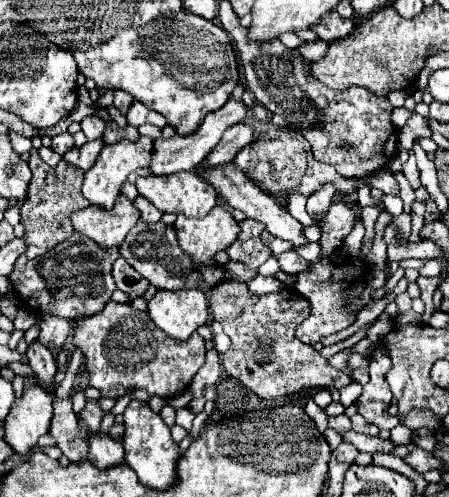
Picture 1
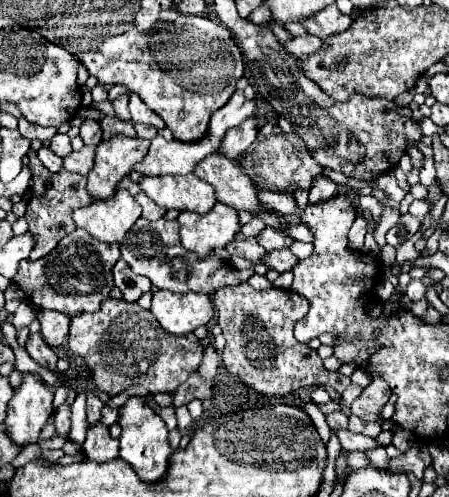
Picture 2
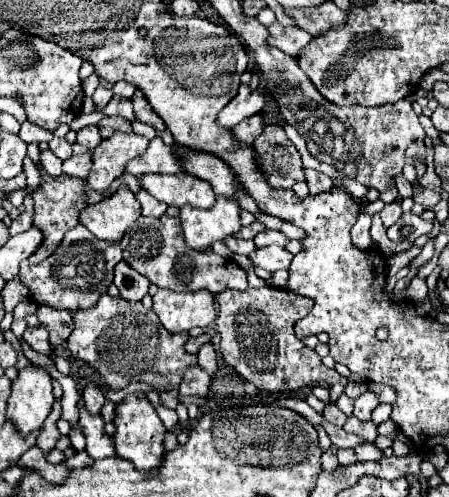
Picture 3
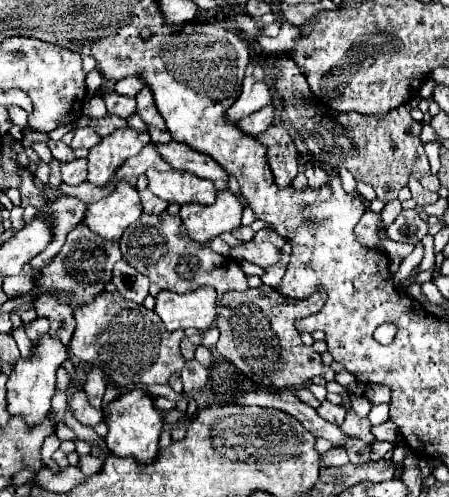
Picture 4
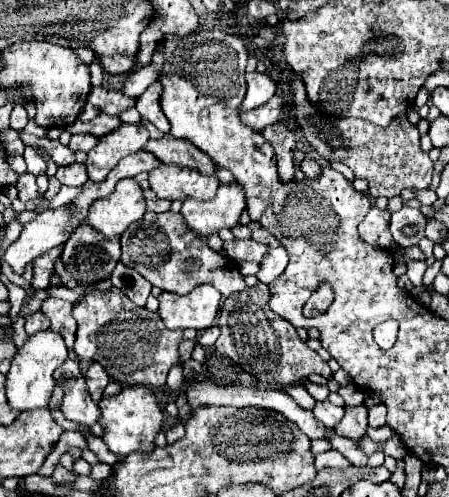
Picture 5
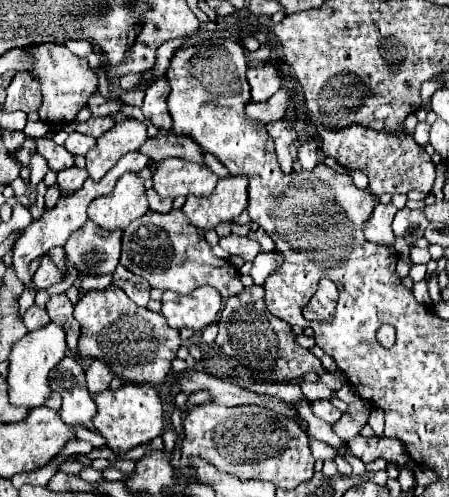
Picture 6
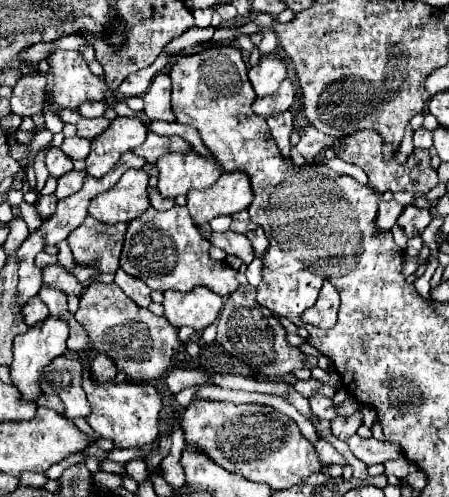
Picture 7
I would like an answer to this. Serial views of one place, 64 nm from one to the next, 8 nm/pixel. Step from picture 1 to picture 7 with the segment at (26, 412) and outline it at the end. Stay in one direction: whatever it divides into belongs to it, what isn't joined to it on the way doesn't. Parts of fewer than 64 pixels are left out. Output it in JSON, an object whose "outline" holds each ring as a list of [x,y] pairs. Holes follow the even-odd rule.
{"outline":[[[50,316],[48,320],[44,320],[40,324],[34,324],[22,336],[16,336],[16,340],[14,340],[14,362],[10,366],[10,374],[12,374],[12,384],[20,390],[24,400],[36,400],[38,396],[42,396],[42,390],[38,384],[42,370],[54,358],[58,358],[66,352],[66,340],[68,340],[68,322],[54,318],[54,316]]]}

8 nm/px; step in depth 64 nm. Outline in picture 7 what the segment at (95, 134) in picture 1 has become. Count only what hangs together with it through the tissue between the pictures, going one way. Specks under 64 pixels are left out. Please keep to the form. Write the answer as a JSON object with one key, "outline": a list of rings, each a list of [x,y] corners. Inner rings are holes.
{"outline":[[[72,136],[72,138],[64,138],[64,144],[60,146],[64,150],[66,156],[70,156],[72,160],[84,160],[90,152],[90,140],[80,138],[80,136]]]}

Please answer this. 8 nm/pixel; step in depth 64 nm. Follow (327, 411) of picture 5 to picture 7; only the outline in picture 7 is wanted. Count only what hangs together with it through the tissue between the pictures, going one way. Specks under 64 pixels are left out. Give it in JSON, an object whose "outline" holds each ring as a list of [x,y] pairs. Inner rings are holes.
{"outline":[[[312,394],[308,398],[308,402],[310,402],[310,410],[312,410],[314,416],[324,418],[324,420],[332,420],[336,416],[334,404],[332,404],[332,400],[328,396],[324,396],[324,394]]]}

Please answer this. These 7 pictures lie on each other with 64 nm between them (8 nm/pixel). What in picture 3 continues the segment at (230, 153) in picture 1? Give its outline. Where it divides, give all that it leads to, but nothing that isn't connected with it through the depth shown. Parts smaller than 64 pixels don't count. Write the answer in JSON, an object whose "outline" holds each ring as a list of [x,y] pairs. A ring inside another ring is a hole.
{"outline":[[[258,112],[256,116],[250,116],[246,120],[242,120],[240,124],[236,124],[236,128],[232,128],[232,134],[238,142],[244,144],[252,144],[256,140],[258,134],[262,134],[266,122],[264,122],[264,112]]]}

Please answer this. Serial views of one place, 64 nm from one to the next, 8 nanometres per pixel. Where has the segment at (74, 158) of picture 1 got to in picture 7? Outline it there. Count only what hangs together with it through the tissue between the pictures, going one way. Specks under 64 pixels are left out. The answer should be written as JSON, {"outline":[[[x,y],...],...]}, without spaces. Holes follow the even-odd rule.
{"outline":[[[76,170],[64,174],[64,176],[58,180],[58,188],[56,188],[56,192],[54,192],[54,194],[58,196],[58,200],[76,194],[76,192],[82,188],[84,176],[86,176],[86,172],[76,172]]]}

